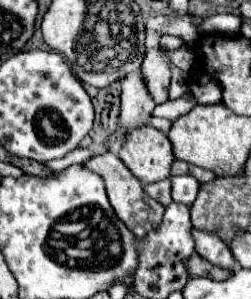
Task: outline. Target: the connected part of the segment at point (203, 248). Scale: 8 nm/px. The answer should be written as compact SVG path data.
M194 229L194 241L196 241L196 253L204 259L208 259L212 265L220 267L220 269L234 269L234 255L230 251L230 247L216 237L214 233L206 233L206 231L198 231Z

